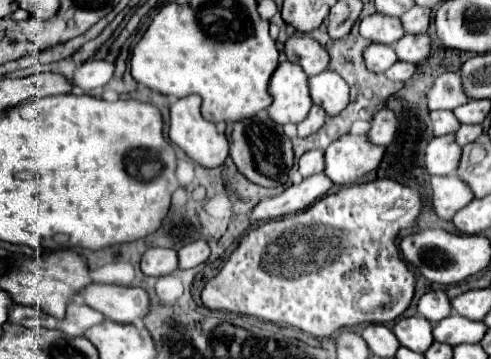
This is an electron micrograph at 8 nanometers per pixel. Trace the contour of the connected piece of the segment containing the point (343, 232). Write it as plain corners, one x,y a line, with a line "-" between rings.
388,178
386,180
356,182
356,184
342,186
338,192
322,196
318,202
314,202
304,212
286,216
282,220
270,220
270,222
250,230
240,240
238,248
232,252
232,256
228,258
228,262
224,264
220,274
206,282
206,286
202,290
202,302
210,310
226,310
226,312
236,312
236,314
250,314
250,316
256,316
256,318
262,318
262,320
274,322
274,324
286,322
288,326
300,328
300,330
304,330
304,332
308,332
312,336
318,336
318,338
330,336
336,330
342,330
342,328
348,328
348,326
356,326
356,324
384,324
384,322
392,322
410,306
410,300
414,296
414,284
416,284
416,278
414,278
412,270
406,266
406,262
398,254
394,238
396,238
398,230
414,226
414,222
416,222
416,218
420,214
420,208
422,208
422,200
420,200
420,194
416,190
412,190
408,186
402,186
398,182
392,182

